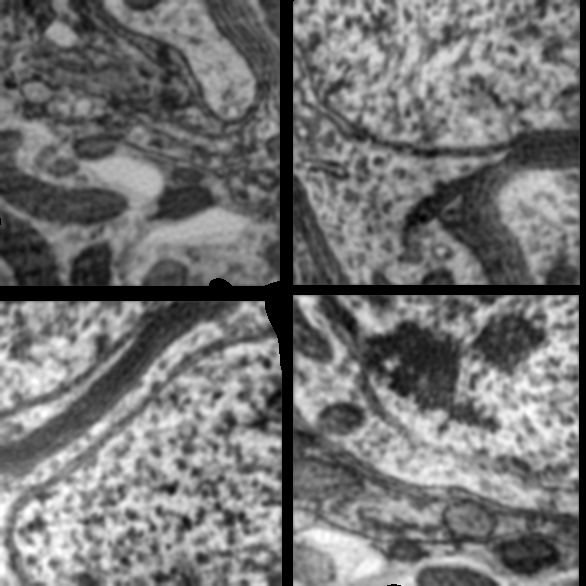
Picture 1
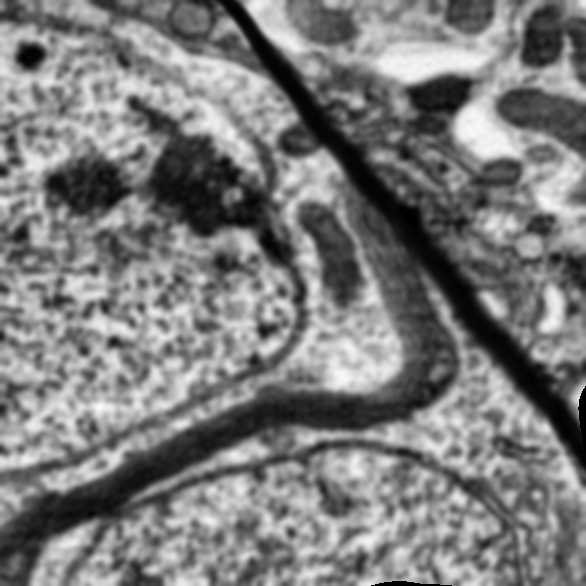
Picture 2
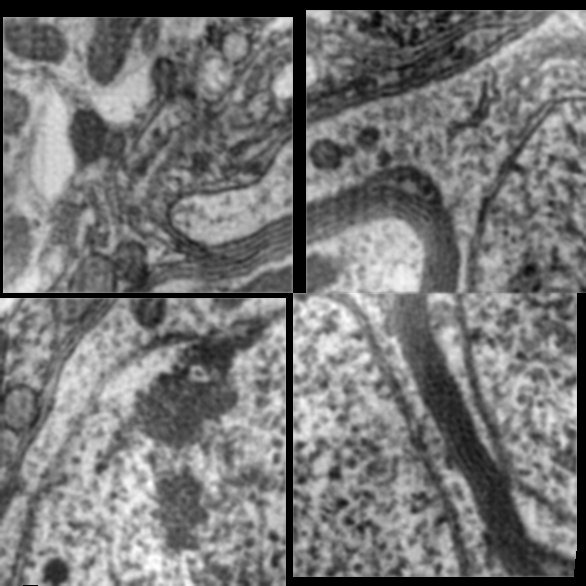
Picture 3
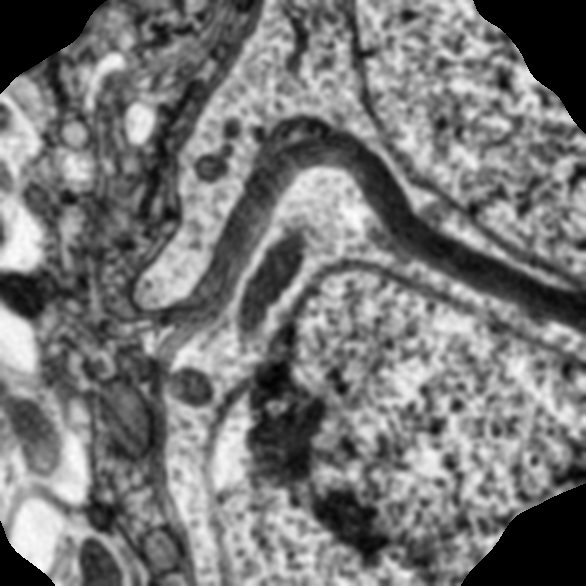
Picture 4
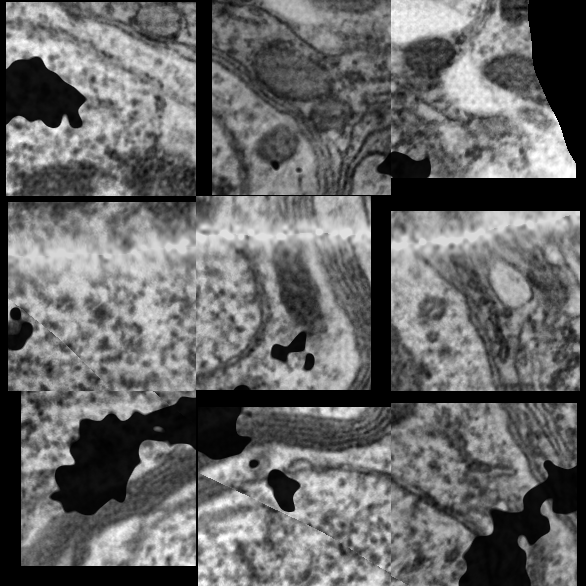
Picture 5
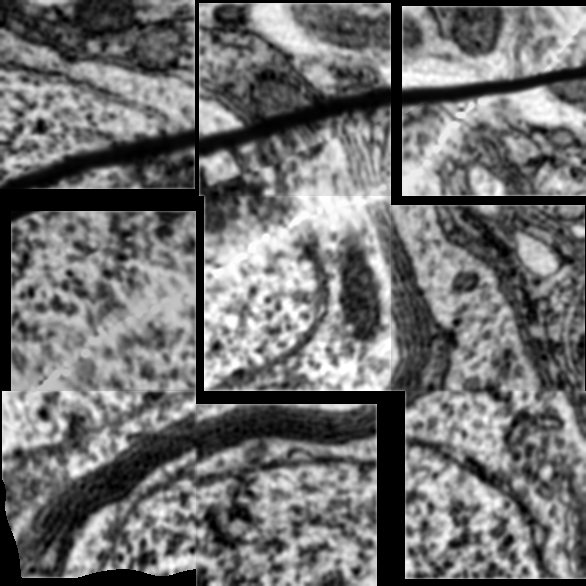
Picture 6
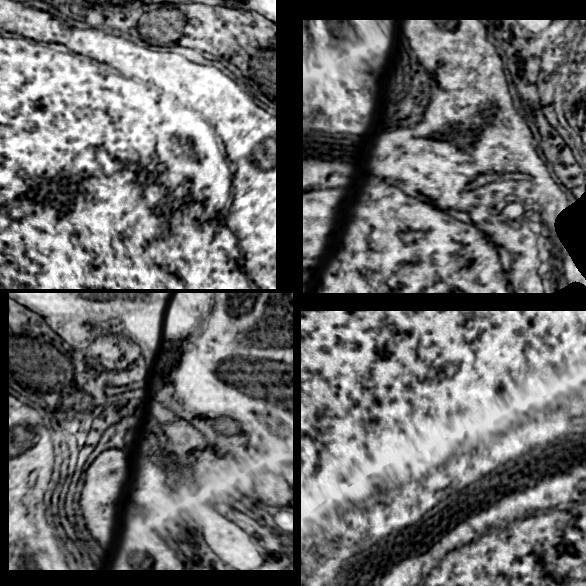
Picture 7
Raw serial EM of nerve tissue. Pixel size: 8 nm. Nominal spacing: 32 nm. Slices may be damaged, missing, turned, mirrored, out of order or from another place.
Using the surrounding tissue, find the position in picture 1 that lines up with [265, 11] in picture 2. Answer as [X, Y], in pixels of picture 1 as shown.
[357, 561]

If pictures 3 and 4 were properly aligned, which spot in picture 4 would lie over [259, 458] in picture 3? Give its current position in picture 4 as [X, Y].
[378, 432]

